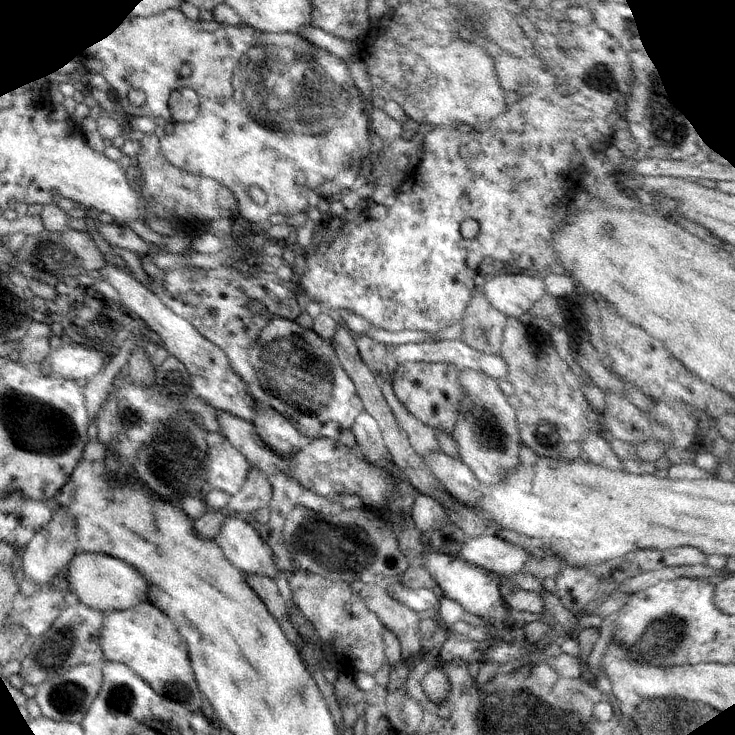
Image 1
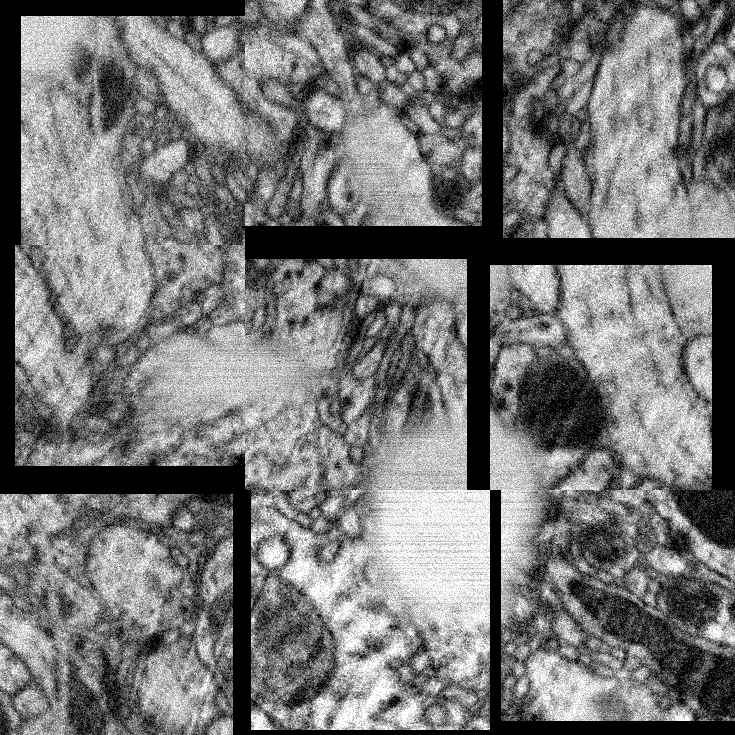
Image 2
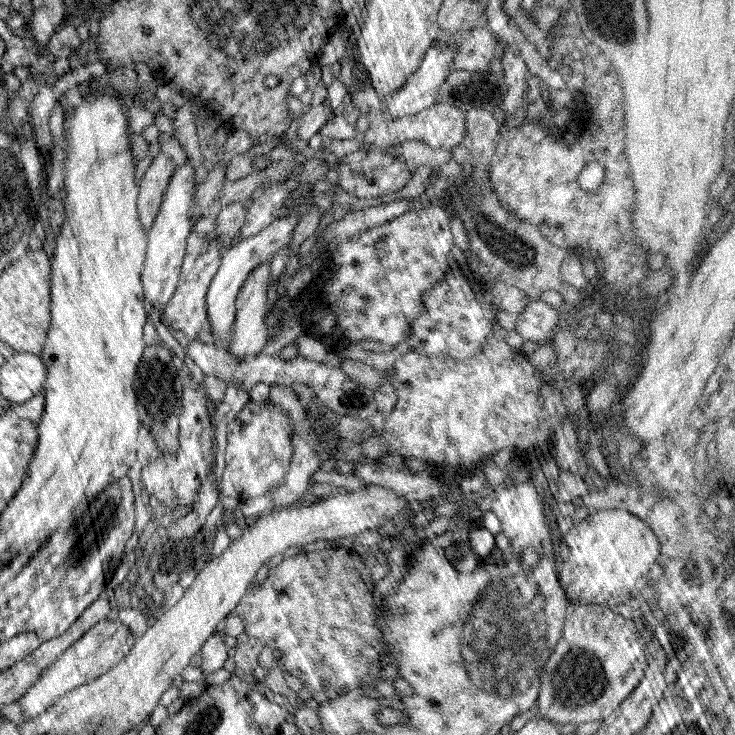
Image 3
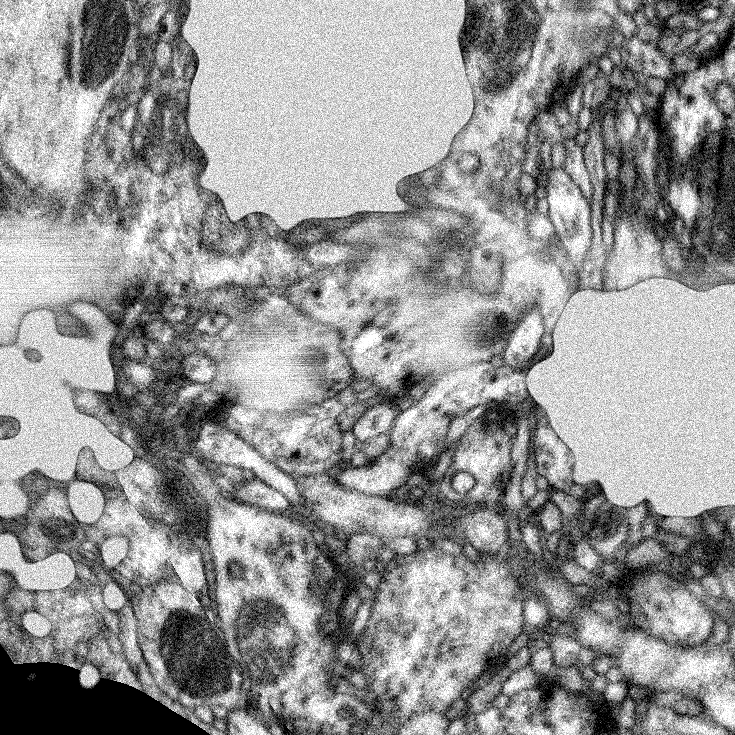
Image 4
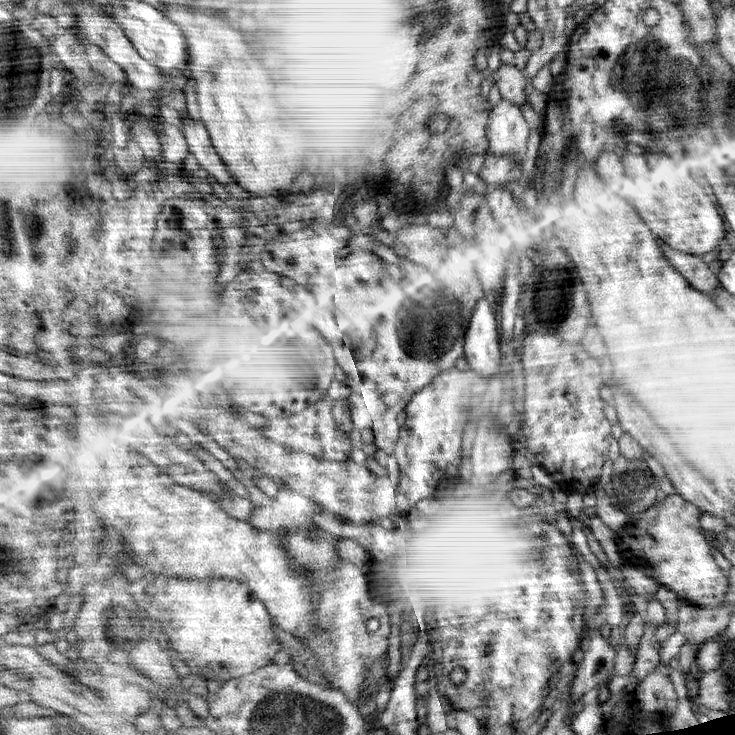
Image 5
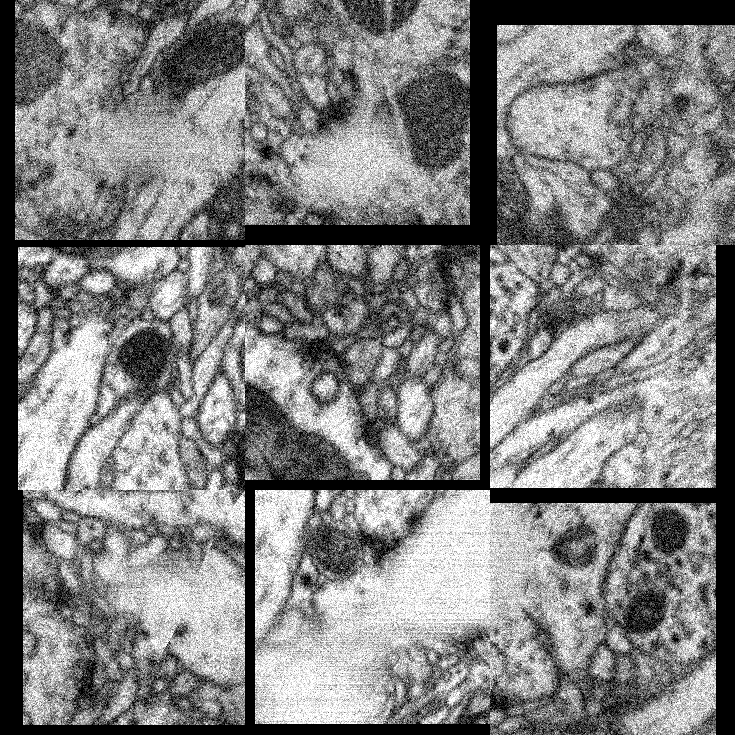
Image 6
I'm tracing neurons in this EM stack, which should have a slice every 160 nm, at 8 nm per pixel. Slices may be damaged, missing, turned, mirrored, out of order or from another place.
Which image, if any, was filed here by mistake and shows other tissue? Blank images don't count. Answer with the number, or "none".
none

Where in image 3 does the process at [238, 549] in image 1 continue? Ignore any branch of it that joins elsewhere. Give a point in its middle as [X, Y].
[167, 235]

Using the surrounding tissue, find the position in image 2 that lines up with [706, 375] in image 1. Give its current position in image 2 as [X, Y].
[131, 231]

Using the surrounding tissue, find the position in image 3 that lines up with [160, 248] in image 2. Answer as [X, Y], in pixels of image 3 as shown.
[605, 208]

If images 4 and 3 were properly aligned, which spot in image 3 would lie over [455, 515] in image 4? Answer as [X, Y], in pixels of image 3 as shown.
[278, 513]

